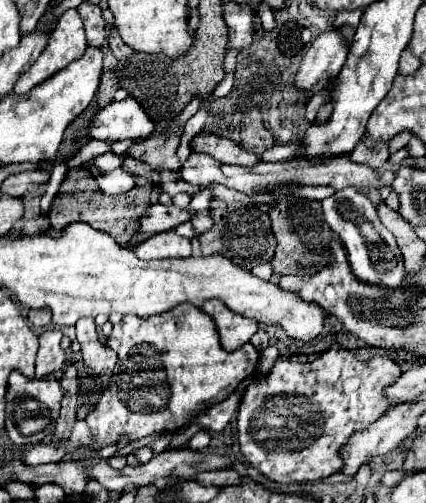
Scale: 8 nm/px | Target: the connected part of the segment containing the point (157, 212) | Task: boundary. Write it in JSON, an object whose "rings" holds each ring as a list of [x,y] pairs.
{"rings":[[[163,204],[151,206],[151,208],[147,210],[147,214],[143,214],[143,218],[141,218],[139,230],[143,232],[143,236],[139,238],[139,242],[141,242],[141,240],[147,240],[147,236],[153,236],[153,234],[157,234],[157,232],[171,230],[171,228],[175,228],[177,224],[187,222],[189,216],[191,216],[189,208],[179,210],[179,208],[171,206],[171,208],[167,210],[167,206],[163,206]]]}

